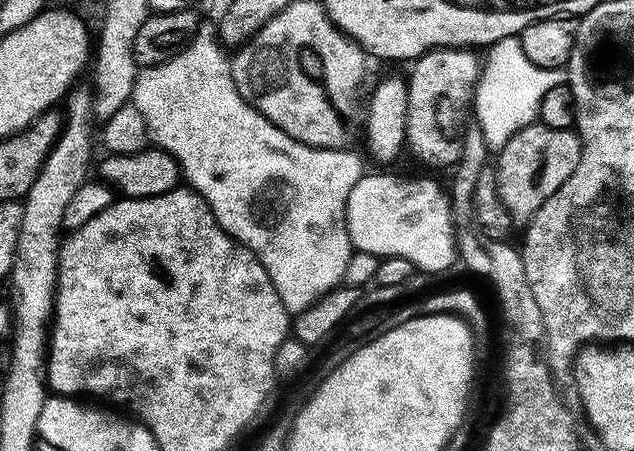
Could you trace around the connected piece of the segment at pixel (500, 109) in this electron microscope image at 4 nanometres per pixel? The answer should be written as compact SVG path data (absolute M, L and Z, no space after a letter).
M520 38L504 39L488 48L483 59L481 77L477 80L477 89L473 93L471 111L489 148L499 149L507 145L507 141L519 133L519 129L538 122L543 97L553 86L562 83L560 70L539 69L539 65L531 65L531 61L527 61L527 53L523 53Z

